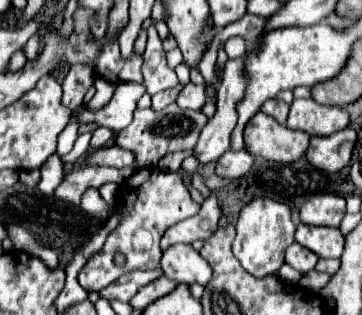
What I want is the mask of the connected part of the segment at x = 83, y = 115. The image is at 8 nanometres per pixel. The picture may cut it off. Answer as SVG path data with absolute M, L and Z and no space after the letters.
M142 84L116 86L112 100L102 110L92 112L92 110L84 108L78 115L78 121L80 124L90 122L104 124L104 126L112 128L114 132L120 132L120 130L124 130L124 126L128 126L132 122L136 102L140 100L140 96L144 92L146 92L146 88Z

